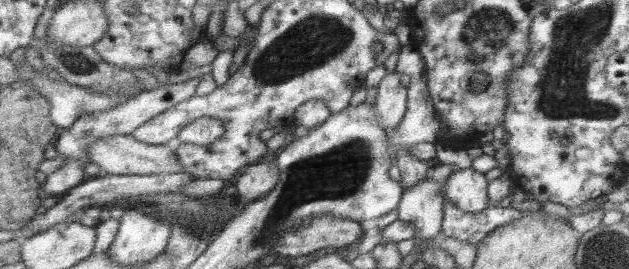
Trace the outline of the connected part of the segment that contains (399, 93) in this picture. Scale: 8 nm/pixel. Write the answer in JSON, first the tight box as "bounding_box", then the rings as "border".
{"bounding_box":[373,69,407,131],"border":[[[396,69],[387,74],[379,82],[376,103],[373,105],[382,128],[392,131],[401,122],[407,110],[407,88],[400,83],[400,72]]]}

